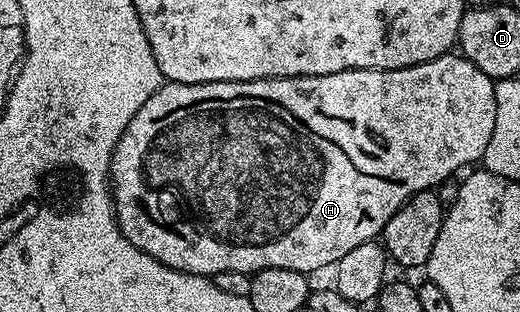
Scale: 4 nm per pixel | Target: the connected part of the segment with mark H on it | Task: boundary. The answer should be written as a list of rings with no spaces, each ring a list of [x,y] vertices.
[[[463,54],[439,56],[430,62],[422,62],[418,66],[406,66],[405,68],[395,68],[394,70],[355,68],[354,70],[342,70],[338,74],[322,74],[321,76],[279,76],[269,80],[223,80],[222,82],[210,82],[209,84],[174,84],[165,82],[161,84],[159,90],[153,96],[146,98],[146,102],[138,110],[138,114],[134,114],[134,118],[130,118],[130,126],[126,126],[122,138],[118,138],[118,146],[112,155],[112,161],[108,167],[108,175],[110,177],[112,199],[116,205],[116,221],[125,238],[134,246],[138,246],[138,250],[150,254],[150,258],[154,258],[174,270],[189,272],[195,276],[211,278],[222,274],[222,270],[238,270],[239,272],[255,274],[267,268],[281,268],[282,270],[313,274],[312,272],[318,271],[319,268],[331,269],[344,254],[354,250],[356,246],[361,246],[361,244],[368,241],[375,241],[383,233],[386,222],[390,222],[392,215],[414,194],[435,190],[444,178],[457,175],[460,172],[459,168],[465,167],[464,169],[467,169],[472,166],[467,166],[467,164],[472,164],[475,160],[476,163],[483,161],[486,154],[486,145],[490,143],[490,134],[494,134],[494,114],[498,114],[496,86],[497,81],[491,80],[486,74],[482,74],[482,70],[478,70],[478,66],[474,66],[474,62],[467,60]]]

